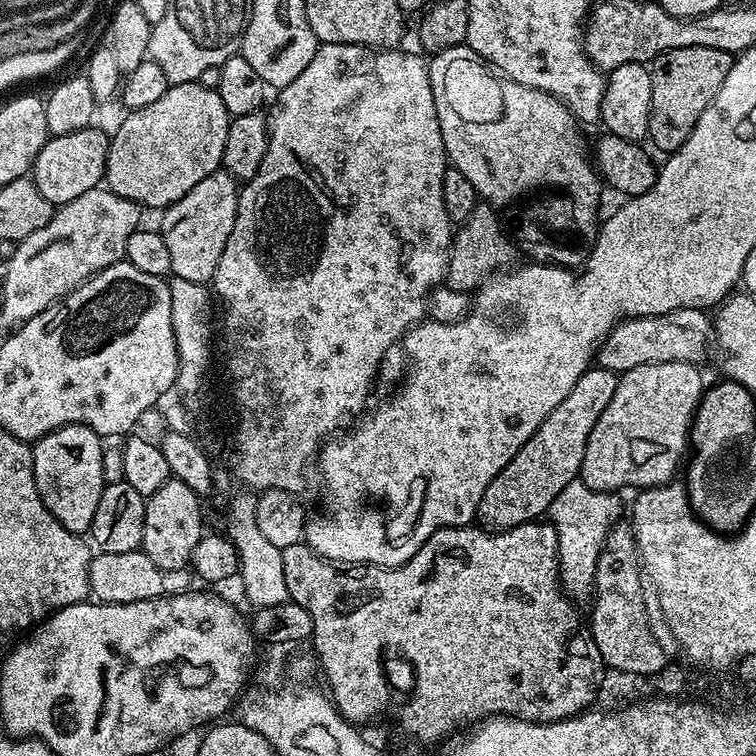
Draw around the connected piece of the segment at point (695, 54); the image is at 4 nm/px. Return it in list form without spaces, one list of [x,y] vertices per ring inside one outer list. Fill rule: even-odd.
[[[682,46],[678,50],[666,50],[655,60],[651,61],[653,94],[649,104],[649,120],[647,139],[652,140],[651,147],[663,154],[677,152],[690,138],[690,134],[696,129],[698,118],[702,118],[702,110],[714,102],[714,94],[722,90],[722,82],[726,82],[726,74],[730,74],[733,53],[726,50],[710,50],[710,46]]]

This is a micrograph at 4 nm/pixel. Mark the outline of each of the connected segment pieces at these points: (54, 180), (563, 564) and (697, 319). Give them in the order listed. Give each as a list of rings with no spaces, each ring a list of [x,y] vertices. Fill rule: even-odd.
[[[97,126],[74,130],[74,134],[49,135],[48,141],[38,150],[38,158],[32,164],[30,178],[38,186],[42,198],[54,206],[74,202],[74,198],[86,194],[86,190],[101,187],[106,170],[106,158],[110,143],[109,133]]]
[[[577,478],[568,482],[551,502],[548,520],[555,527],[558,540],[560,587],[573,601],[587,601],[593,595],[598,558],[609,530],[621,519],[620,498],[617,493],[594,491]]]
[[[679,308],[661,316],[635,316],[633,320],[621,320],[598,353],[599,367],[617,374],[634,370],[634,366],[646,366],[658,362],[686,362],[699,365],[708,356],[710,341],[714,336],[714,324],[703,308]]]

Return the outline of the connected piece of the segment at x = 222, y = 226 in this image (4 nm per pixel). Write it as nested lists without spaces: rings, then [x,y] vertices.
[[[218,170],[202,178],[202,182],[198,182],[198,186],[190,190],[190,194],[178,198],[178,202],[163,209],[164,221],[158,228],[170,254],[172,276],[199,284],[208,284],[211,281],[218,270],[218,258],[222,258],[222,250],[226,250],[230,230],[234,230],[239,197],[237,180],[229,172]]]

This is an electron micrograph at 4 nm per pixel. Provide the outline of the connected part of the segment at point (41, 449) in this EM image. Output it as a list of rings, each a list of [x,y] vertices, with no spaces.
[[[67,424],[31,445],[38,494],[46,510],[50,510],[66,530],[84,534],[91,529],[94,510],[98,510],[98,498],[105,485],[102,474],[105,447],[102,437],[85,424]]]

